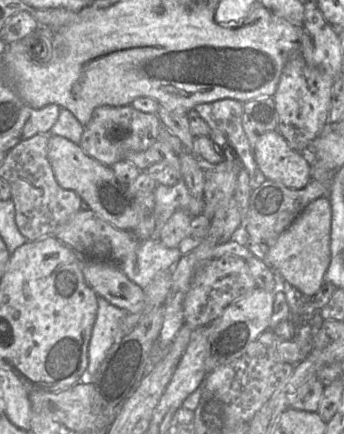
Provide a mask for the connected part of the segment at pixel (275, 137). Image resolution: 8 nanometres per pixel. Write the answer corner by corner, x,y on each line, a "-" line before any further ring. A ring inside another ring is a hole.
273,130
257,139
252,147
259,170
269,181
301,189
311,179
311,164
302,151
292,149
282,134

